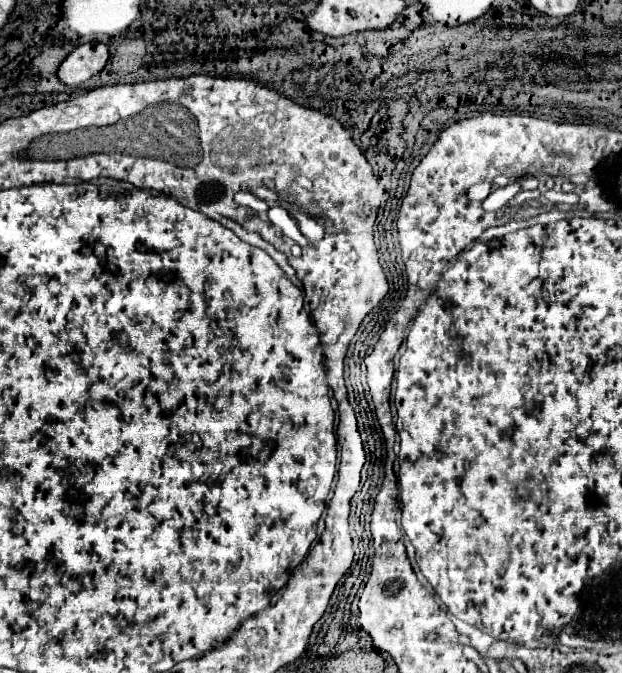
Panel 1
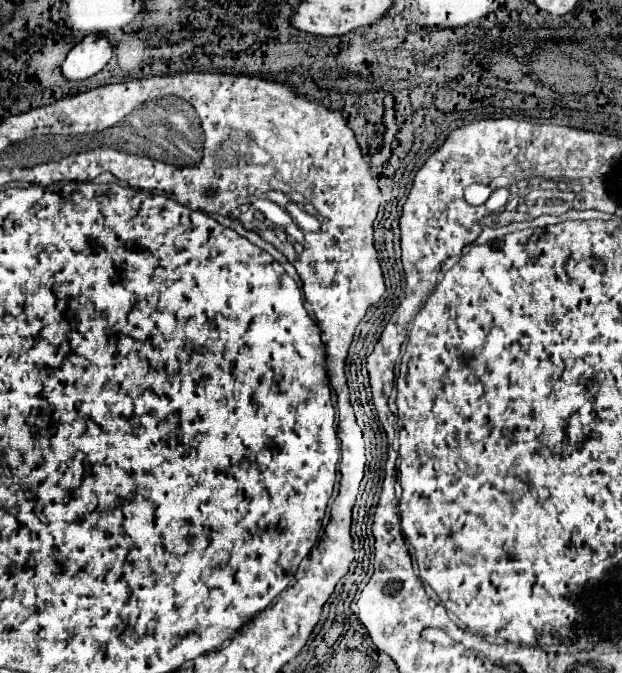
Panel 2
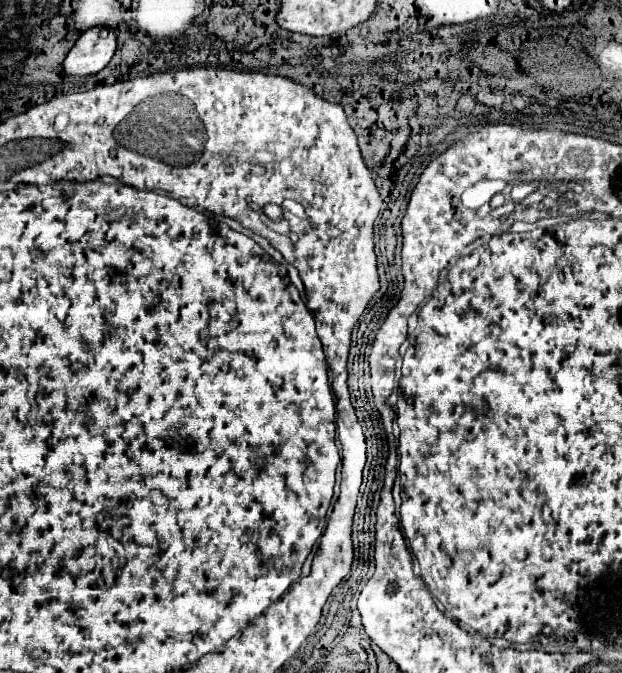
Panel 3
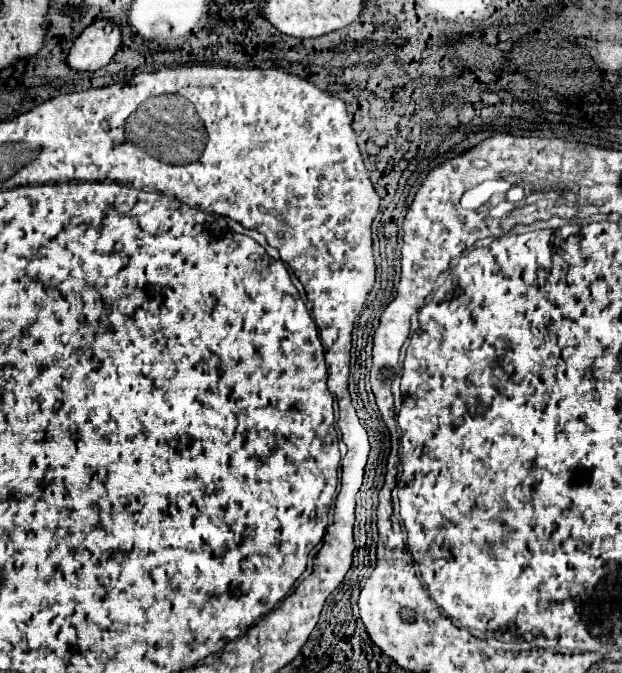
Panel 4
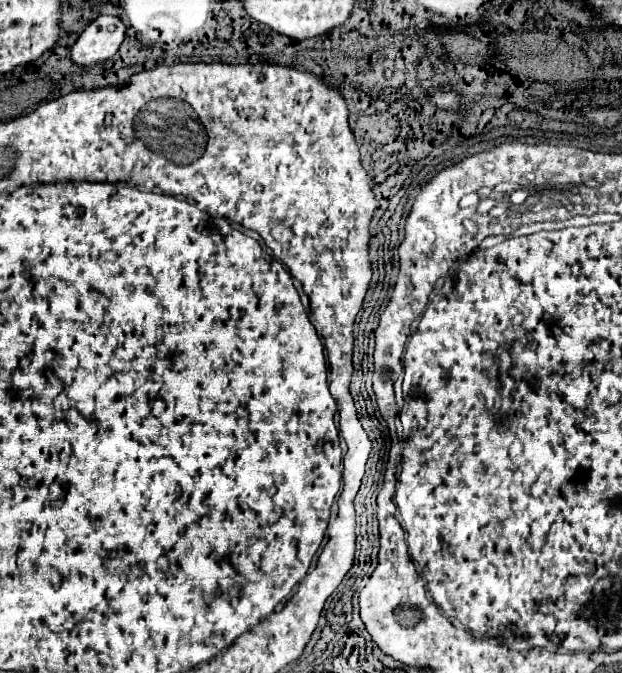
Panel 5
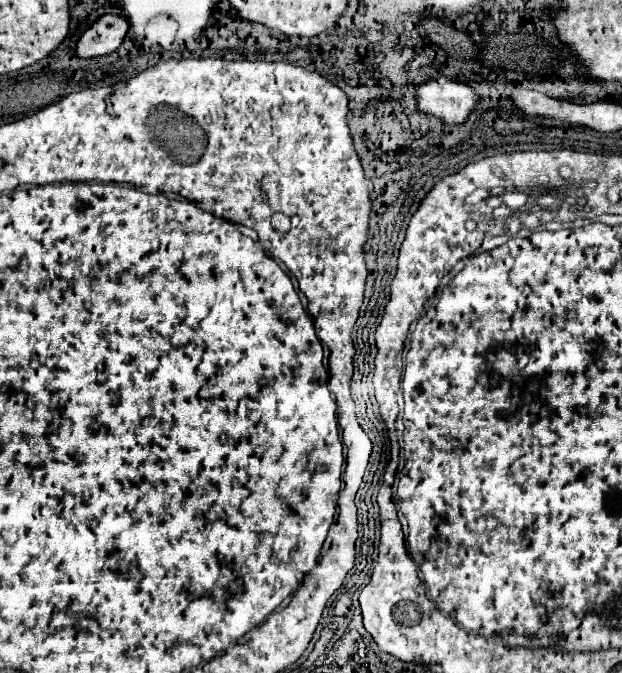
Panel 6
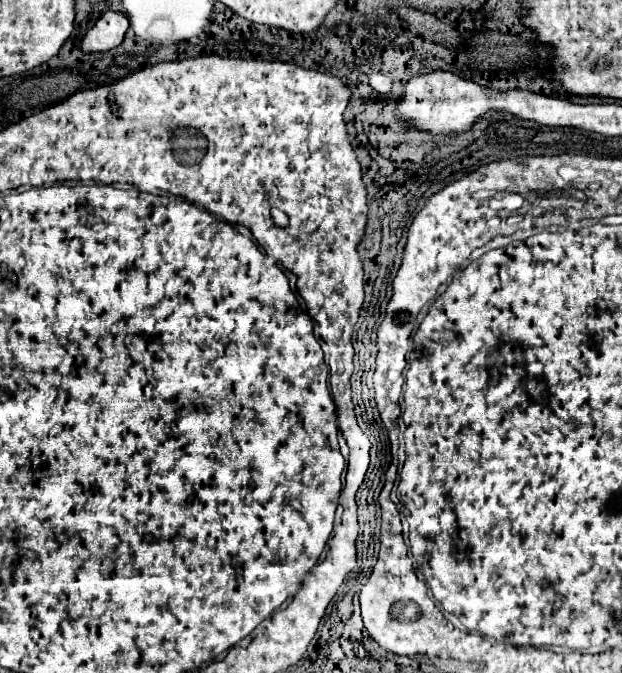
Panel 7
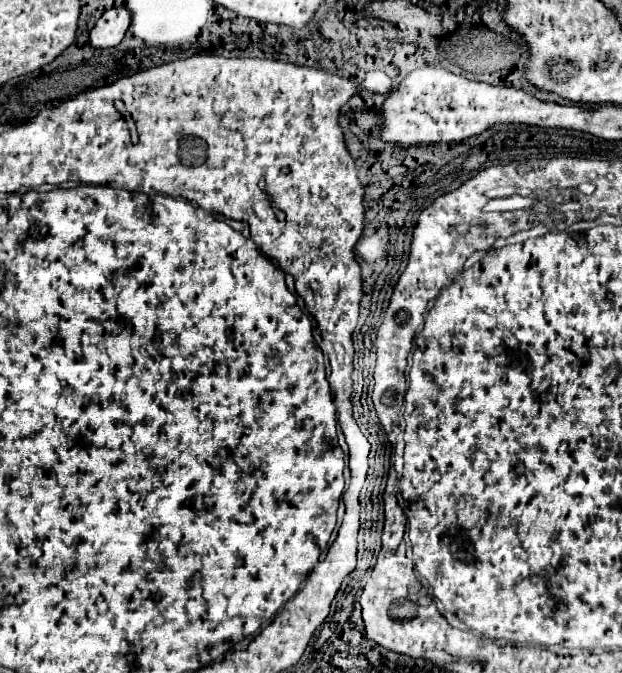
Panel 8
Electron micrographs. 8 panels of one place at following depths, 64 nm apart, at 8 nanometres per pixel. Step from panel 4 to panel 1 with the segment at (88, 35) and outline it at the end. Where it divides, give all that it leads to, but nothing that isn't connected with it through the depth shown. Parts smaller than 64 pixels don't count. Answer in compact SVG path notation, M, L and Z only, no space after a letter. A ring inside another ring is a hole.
M88 42L74 48L58 68L58 78L68 86L80 86L98 74L108 62L108 46L102 42Z

